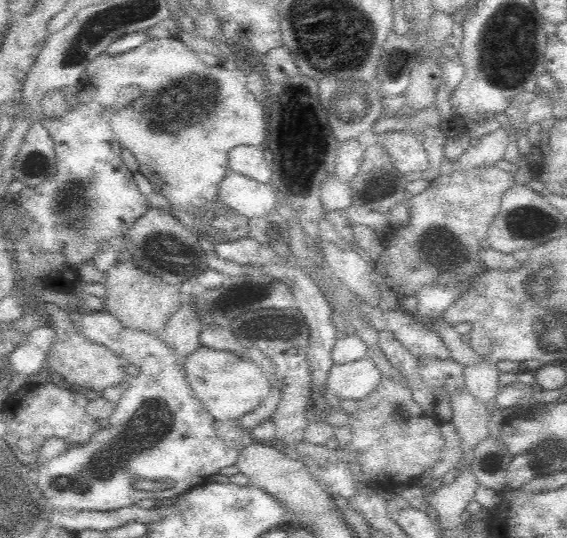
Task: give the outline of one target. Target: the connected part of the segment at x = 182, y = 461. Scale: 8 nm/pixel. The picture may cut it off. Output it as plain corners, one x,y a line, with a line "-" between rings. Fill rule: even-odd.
101,306
96,310
83,307
81,312
78,325
83,336
136,365
139,373
127,383
107,426
87,443
69,447
51,461
33,469
50,509
115,511
140,503
147,497
165,499
169,495
169,491
137,491
129,480
131,475
139,475
143,479
169,477
177,483
169,497
179,496
204,483
203,479
220,473
220,469
237,463
239,450
229,447
216,434
215,419
203,405
199,405
186,378
181,356
175,348
163,342
160,331
125,327
111,312
101,310

